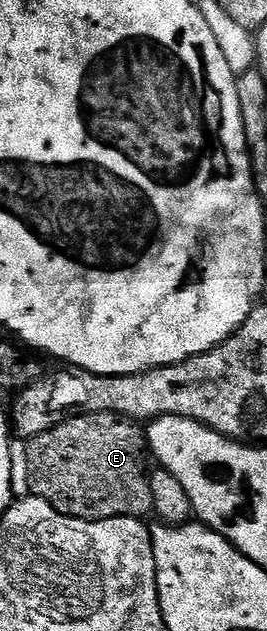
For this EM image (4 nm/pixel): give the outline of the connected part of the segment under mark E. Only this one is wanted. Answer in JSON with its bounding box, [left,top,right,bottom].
[26,411,153,519]

